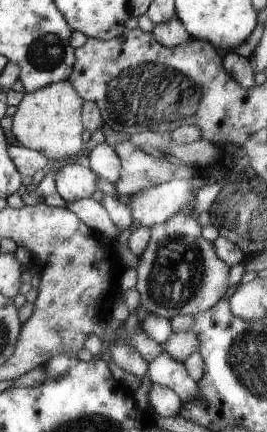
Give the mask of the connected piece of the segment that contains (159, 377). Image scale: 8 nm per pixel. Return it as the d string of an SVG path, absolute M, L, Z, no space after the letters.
M164 349L153 361L148 362L146 373L156 384L173 389L183 402L200 402L199 384L187 373L183 362Z

